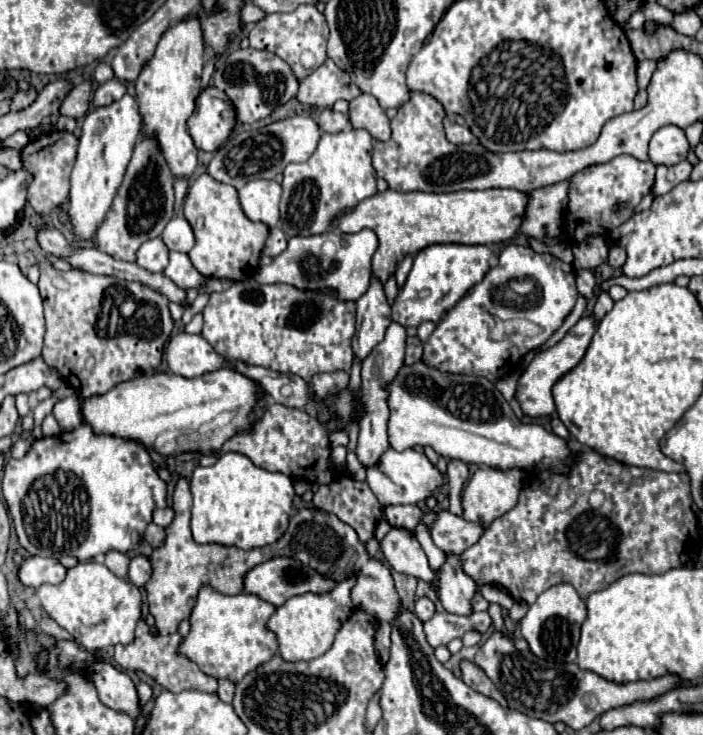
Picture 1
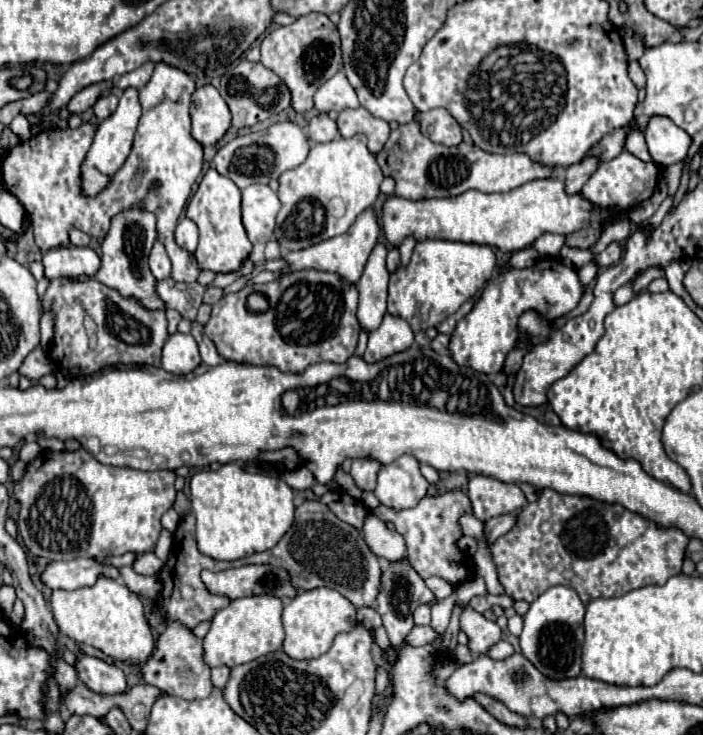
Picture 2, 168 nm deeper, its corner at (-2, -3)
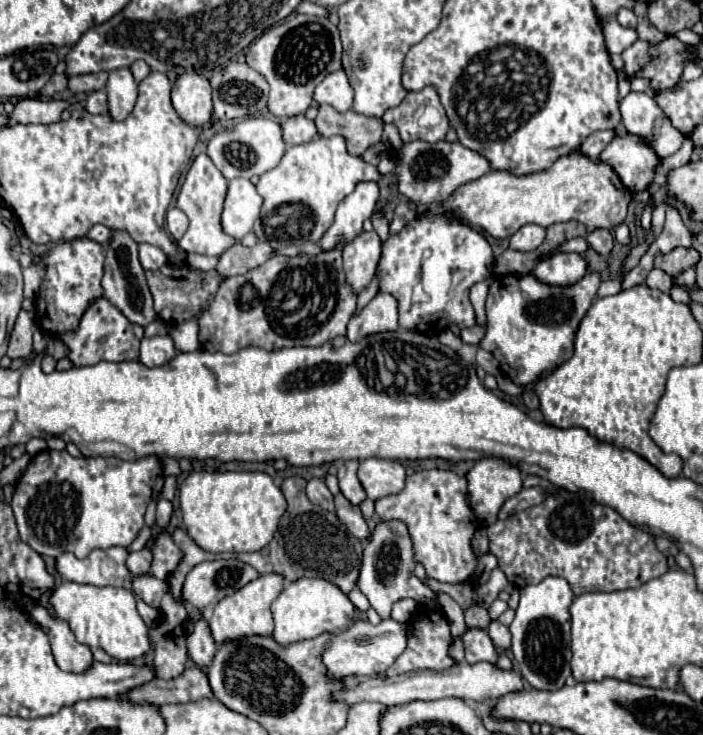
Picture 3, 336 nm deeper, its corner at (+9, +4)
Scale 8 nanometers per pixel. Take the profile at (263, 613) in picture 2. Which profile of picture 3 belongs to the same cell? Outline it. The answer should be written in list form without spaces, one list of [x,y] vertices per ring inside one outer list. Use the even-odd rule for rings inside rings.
[[[262,574],[260,578],[252,580],[244,588],[236,590],[232,596],[226,596],[224,600],[220,600],[214,606],[212,616],[208,618],[208,626],[210,626],[210,632],[212,632],[212,638],[216,640],[216,644],[224,644],[228,640],[238,640],[244,636],[270,636],[272,628],[274,628],[270,604],[282,592],[282,586],[284,586],[282,576]]]

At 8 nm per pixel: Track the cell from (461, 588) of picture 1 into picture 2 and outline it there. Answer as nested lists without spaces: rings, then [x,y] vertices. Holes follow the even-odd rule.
[[[467,607],[461,615],[461,629],[469,637],[469,649],[479,655],[487,655],[487,651],[501,641],[501,629],[495,621],[487,621],[481,613]]]

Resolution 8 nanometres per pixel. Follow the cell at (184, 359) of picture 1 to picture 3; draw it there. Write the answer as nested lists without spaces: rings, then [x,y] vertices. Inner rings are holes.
[[[168,334],[144,338],[142,346],[140,346],[140,362],[148,368],[166,364],[176,354],[178,354],[178,350],[174,346],[174,340]]]

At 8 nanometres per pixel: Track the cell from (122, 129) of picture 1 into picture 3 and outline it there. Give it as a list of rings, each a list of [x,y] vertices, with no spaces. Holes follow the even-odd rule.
[[[128,68],[112,70],[106,82],[108,92],[108,114],[112,120],[124,120],[136,104],[136,82]]]

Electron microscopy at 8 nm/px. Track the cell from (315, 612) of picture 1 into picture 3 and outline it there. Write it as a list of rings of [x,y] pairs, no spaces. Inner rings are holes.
[[[300,578],[280,592],[280,596],[272,602],[274,616],[274,640],[278,644],[294,644],[300,640],[310,640],[320,636],[322,632],[340,632],[352,624],[354,606],[346,594],[342,594],[334,584],[318,578]]]

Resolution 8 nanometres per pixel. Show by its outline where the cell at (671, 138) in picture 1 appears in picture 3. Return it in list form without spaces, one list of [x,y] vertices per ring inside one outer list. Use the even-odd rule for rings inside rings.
[[[630,92],[622,98],[620,112],[624,128],[630,134],[640,136],[640,140],[644,140],[644,144],[658,154],[658,158],[678,152],[686,140],[686,136],[672,126],[656,100],[644,92]]]

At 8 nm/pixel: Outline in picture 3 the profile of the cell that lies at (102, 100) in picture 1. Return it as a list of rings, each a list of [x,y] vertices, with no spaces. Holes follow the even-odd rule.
[[[96,90],[88,94],[86,100],[86,110],[90,114],[106,114],[108,112],[108,100],[106,100],[106,90]]]

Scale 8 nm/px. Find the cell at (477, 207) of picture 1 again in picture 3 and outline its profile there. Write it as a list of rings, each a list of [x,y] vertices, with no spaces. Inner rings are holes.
[[[572,152],[558,158],[550,168],[542,172],[516,176],[512,172],[492,170],[482,178],[460,186],[448,200],[416,204],[416,214],[446,216],[448,220],[460,220],[470,228],[480,228],[494,238],[510,238],[526,224],[548,228],[556,222],[576,220],[582,222],[588,232],[596,228],[618,226],[626,218],[630,200],[632,194],[606,164],[592,162],[580,152]]]

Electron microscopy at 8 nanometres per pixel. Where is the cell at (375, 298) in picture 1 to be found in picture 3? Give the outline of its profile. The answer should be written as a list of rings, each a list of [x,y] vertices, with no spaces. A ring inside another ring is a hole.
[[[376,230],[362,232],[354,242],[344,246],[342,250],[344,272],[354,294],[360,294],[372,282],[376,264],[380,260],[380,246],[382,242]]]

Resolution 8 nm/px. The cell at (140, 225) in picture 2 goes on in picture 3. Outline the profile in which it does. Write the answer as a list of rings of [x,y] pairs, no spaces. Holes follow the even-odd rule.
[[[112,230],[110,242],[106,246],[106,260],[104,260],[104,276],[102,276],[102,288],[104,296],[124,312],[124,316],[140,326],[148,326],[152,320],[156,320],[154,312],[154,300],[146,282],[144,268],[138,260],[138,244],[132,240],[132,236],[124,230]]]

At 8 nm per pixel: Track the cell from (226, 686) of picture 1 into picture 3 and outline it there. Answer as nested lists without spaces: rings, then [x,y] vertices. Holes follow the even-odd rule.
[[[188,622],[186,626],[186,642],[188,642],[188,652],[190,658],[196,662],[198,668],[206,668],[212,662],[212,656],[216,654],[216,642],[210,636],[208,622]]]

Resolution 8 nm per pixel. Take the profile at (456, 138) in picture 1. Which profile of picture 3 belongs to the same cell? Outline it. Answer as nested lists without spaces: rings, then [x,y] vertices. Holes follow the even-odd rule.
[[[434,88],[408,92],[402,104],[388,110],[382,120],[396,124],[404,142],[440,142],[448,132],[448,118]]]

